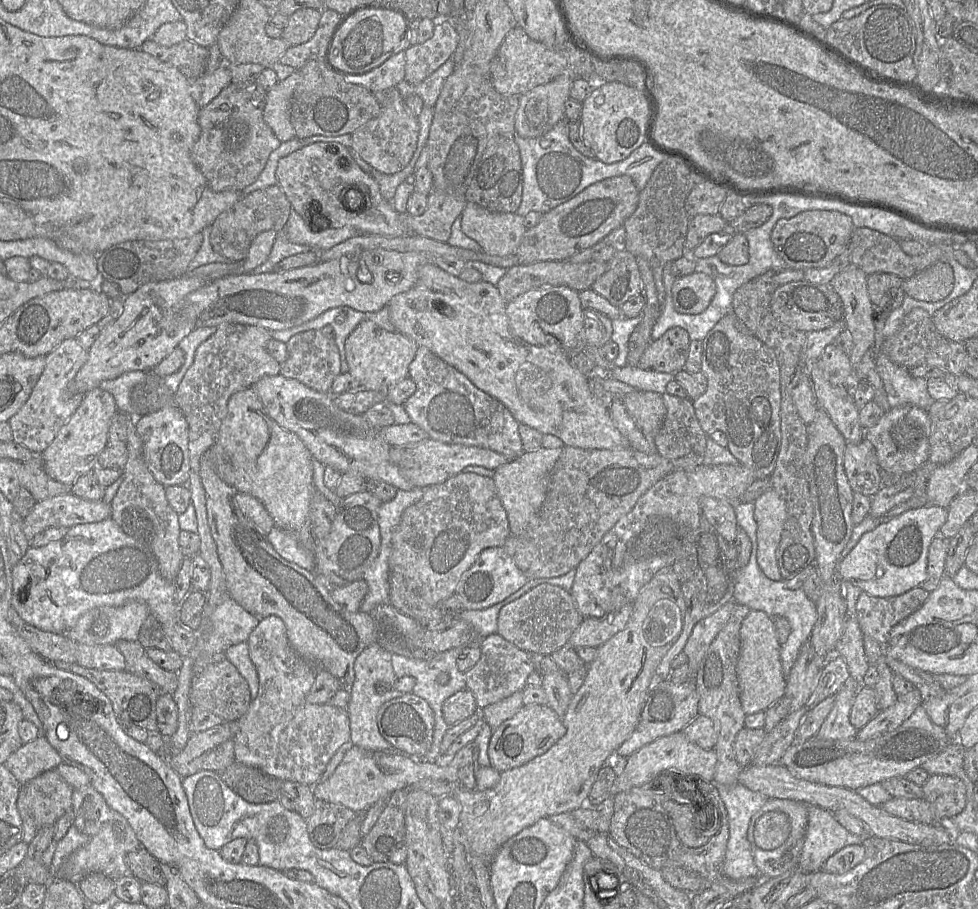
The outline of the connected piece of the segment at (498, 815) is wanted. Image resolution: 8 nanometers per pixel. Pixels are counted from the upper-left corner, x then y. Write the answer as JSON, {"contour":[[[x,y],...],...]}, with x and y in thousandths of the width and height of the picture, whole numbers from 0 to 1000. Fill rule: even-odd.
{"contour":[[[687,624],[676,626],[654,649],[647,662],[647,673],[640,690],[612,711],[607,726],[600,730],[599,747],[586,765],[575,791],[580,801],[579,807],[556,829],[536,842],[512,849],[511,859],[502,868],[478,869],[471,864],[466,867],[462,875],[471,887],[469,911],[479,942],[493,943],[500,953],[518,924],[553,900],[602,887],[599,882],[613,846],[646,809],[654,793],[669,752],[670,738],[695,699],[699,672],[700,661],[692,633]]]}

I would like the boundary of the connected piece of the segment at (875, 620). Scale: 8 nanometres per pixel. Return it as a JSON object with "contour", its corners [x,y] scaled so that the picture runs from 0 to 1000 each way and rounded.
{"contour":[[[942,646],[909,658],[895,657],[880,650],[875,663],[875,681],[882,700],[905,710],[911,692],[939,671],[950,655]]]}

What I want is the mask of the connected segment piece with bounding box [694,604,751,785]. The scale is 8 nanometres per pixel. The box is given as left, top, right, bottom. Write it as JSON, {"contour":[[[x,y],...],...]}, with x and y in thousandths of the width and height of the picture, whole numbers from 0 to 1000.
{"contour":[[[752,664],[745,682],[724,712],[710,744],[715,766],[714,784],[725,789],[734,806],[729,823],[733,832],[729,860],[740,864],[753,862],[759,848],[754,839],[749,821],[754,806],[761,800],[763,789],[756,768],[753,730],[757,719],[758,686],[767,671],[762,666]]]}

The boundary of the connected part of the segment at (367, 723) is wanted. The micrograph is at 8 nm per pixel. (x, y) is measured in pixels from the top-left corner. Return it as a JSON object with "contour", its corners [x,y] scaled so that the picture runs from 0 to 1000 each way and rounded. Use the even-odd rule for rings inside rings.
{"contour":[[[385,707],[374,712],[362,727],[363,747],[358,756],[358,770],[356,771],[355,783],[358,791],[358,814],[361,820],[375,826],[393,826],[402,824],[401,820],[390,809],[385,785],[389,778],[396,771],[411,766],[408,759],[399,757],[388,762],[385,754],[401,754],[406,747],[400,729],[401,719]]]}

